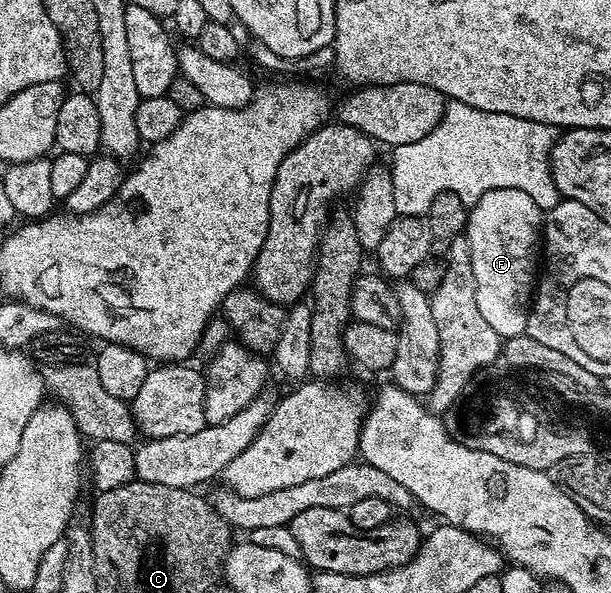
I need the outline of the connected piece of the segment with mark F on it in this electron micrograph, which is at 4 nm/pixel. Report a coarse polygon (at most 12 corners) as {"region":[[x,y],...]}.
{"region":[[519,189],[467,212],[466,258],[481,317],[527,329],[541,210]]}

